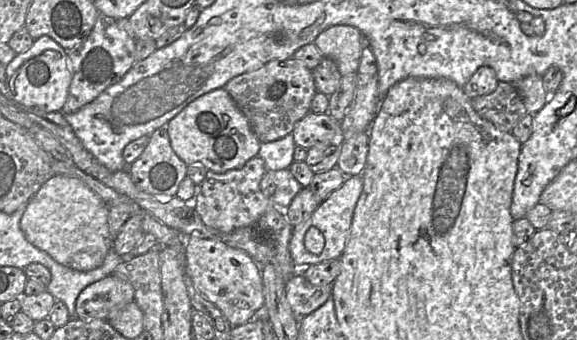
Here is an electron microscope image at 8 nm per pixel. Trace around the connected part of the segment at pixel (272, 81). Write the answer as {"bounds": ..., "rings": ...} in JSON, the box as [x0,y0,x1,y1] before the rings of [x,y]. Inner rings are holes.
{"bounds":[224,57,316,143],"rings":[[[294,57],[271,61],[258,69],[229,80],[224,86],[247,118],[260,143],[268,143],[292,133],[295,124],[310,112],[316,88],[312,70]]]}

